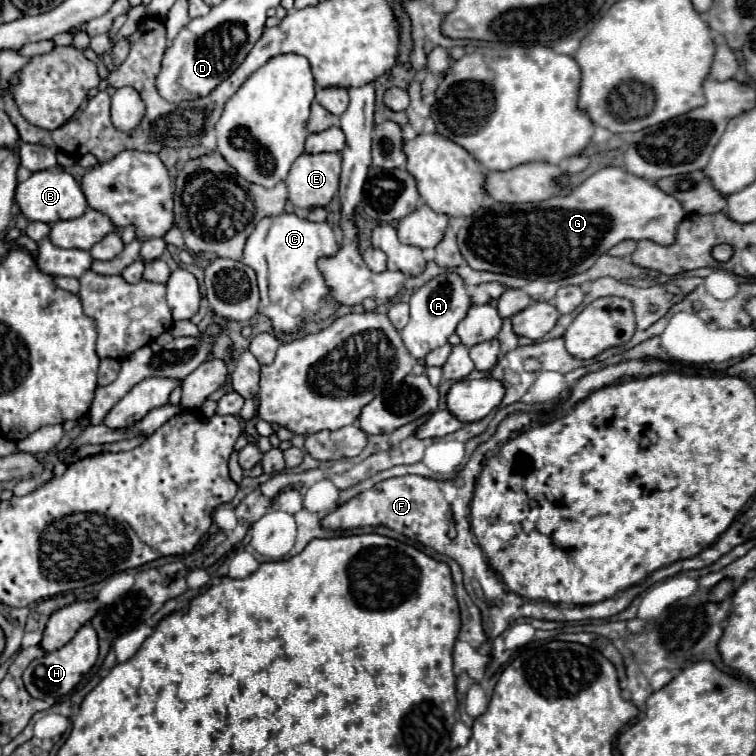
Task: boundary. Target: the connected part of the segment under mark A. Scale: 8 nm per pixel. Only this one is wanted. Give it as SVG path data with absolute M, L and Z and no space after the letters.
M445 271L437 277L433 277L423 287L415 289L409 299L409 307L411 307L411 319L403 327L403 331L399 331L399 335L401 335L407 351L415 359L423 359L429 351L445 345L449 335L455 333L457 323L467 315L467 311L471 307L471 295L467 293L467 285L461 279L461 275L457 275L455 271Z

